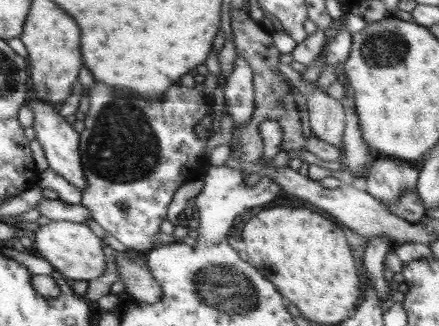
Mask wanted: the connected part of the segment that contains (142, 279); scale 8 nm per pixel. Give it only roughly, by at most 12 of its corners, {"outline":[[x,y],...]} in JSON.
{"outline":[[116,252],[116,267],[125,292],[154,304],[162,290],[145,257]]}

